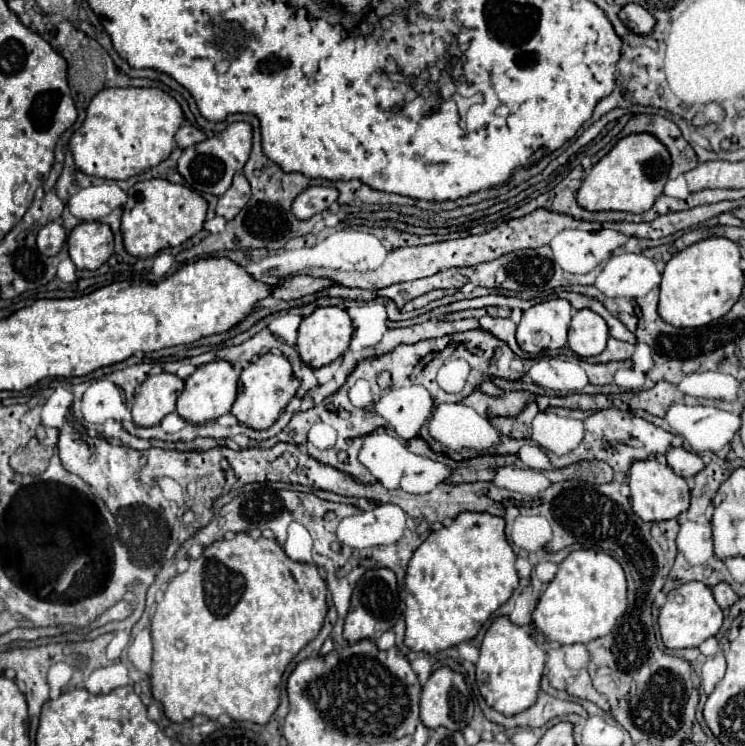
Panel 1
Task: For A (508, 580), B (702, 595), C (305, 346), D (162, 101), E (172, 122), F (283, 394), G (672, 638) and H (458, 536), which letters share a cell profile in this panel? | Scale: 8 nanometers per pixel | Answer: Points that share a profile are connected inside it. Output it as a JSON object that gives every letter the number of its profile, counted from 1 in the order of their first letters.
{"A":1,"B":2,"C":3,"D":4,"E":4,"F":5,"G":2,"H":1}

